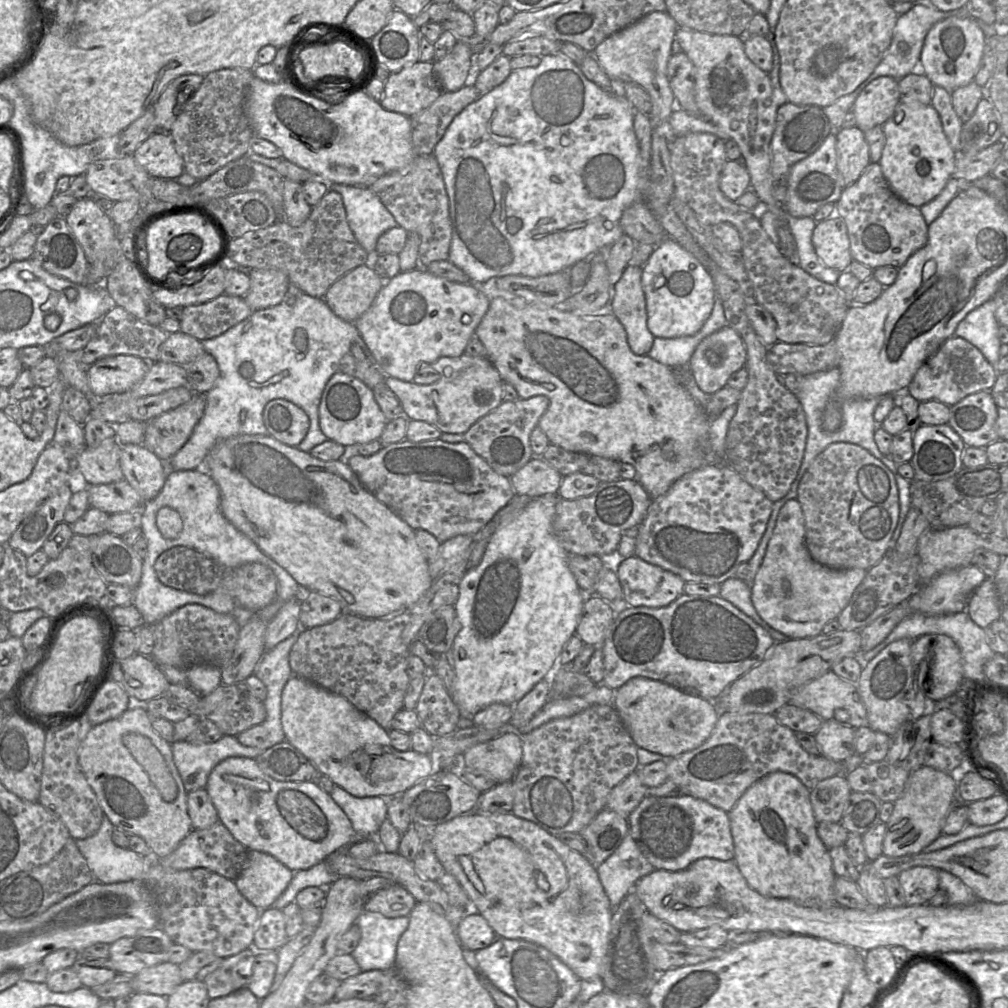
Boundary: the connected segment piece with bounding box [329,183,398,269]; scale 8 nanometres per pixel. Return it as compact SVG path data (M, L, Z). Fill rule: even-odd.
M329 183L329 189L341 195L347 223L358 243L369 254L364 265L374 269L377 240L384 232L398 226L395 218L368 187Z

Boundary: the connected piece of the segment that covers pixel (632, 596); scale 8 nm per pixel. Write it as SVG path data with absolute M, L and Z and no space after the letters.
M636 556L626 558L619 565L616 574L623 589L623 599L631 607L663 607L685 594L685 581L681 577Z

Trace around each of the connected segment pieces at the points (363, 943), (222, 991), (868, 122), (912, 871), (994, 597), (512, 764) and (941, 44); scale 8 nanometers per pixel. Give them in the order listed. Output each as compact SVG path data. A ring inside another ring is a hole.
M361 912L355 921L361 937L350 954L363 972L393 969L397 942L408 923L409 916L387 918L379 913Z
M247 948L225 958L203 981L210 999L227 996L247 986L253 972L256 950Z
M880 76L872 80L862 89L853 104L856 126L863 132L883 126L899 102L898 80L889 76Z
M912 867L898 875L903 889L905 905L927 904L939 888L938 869L933 867Z
M987 578L974 590L968 600L966 612L981 628L1001 619L999 597L992 578Z
M506 733L472 746L463 755L467 767L487 774L497 784L512 781L523 757L522 737Z
M949 16L934 24L927 33L918 70L926 75L934 86L952 92L974 81L985 44L986 36L976 19L970 16Z

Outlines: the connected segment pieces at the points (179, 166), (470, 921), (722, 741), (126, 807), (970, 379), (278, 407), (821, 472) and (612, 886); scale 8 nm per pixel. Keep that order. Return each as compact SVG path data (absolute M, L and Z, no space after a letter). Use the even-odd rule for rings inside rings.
M167 132L153 133L132 156L152 178L176 180L185 172L184 161Z
M473 909L468 910L461 919L456 935L464 949L475 952L488 947L498 937L487 920Z
M721 711L708 739L699 747L667 761L668 780L679 786L682 795L704 800L729 813L744 792L764 776L781 771L797 777L809 790L820 781L844 773L843 762L836 762L823 755L812 755L798 743L795 732L779 723L774 714L733 713Z
M145 703L145 707L128 709L118 718L91 726L78 749L78 762L103 813L113 826L128 835L143 838L152 851L152 857L160 859L171 854L193 827L187 808L188 793L175 765L171 743L154 730L152 719ZM127 733L148 737L159 750L178 788L174 801L167 802L161 797L145 769L123 744L122 738Z
M953 335L944 341L916 371L907 386L907 392L918 402L936 400L951 407L970 394L990 391L997 374L995 367L974 345Z
M284 399L268 402L263 411L263 420L268 435L290 447L298 447L310 427L305 411Z
M829 445L803 475L797 498L806 530L806 546L819 564L835 570L869 570L881 561L899 519L899 493L894 474L859 445Z
M628 833L616 851L596 869L610 905L615 909L638 880L655 868Z

